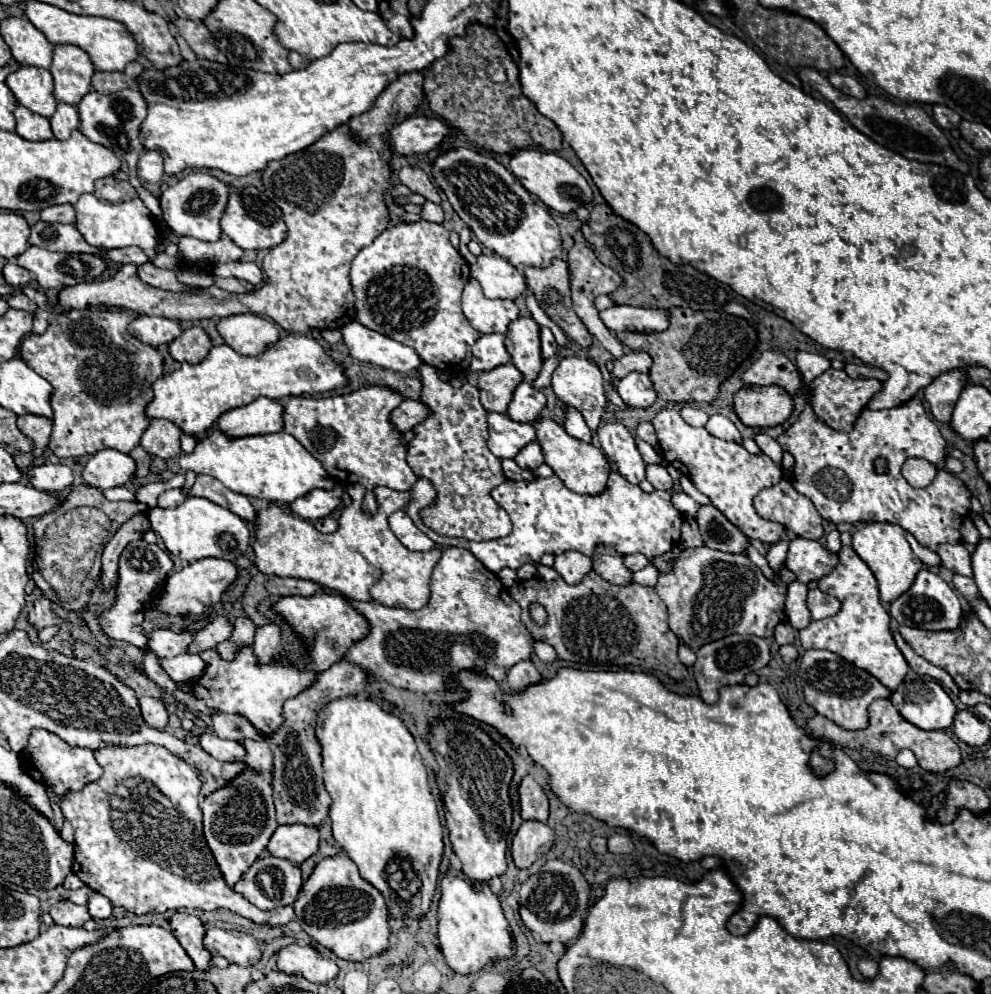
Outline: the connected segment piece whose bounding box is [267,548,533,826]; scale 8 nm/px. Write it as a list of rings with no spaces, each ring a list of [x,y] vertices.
[[[447,548],[443,550],[441,560],[437,562],[433,576],[431,576],[431,596],[429,604],[419,610],[405,610],[405,608],[389,608],[375,600],[355,602],[355,608],[369,620],[371,630],[369,636],[357,642],[337,664],[333,664],[327,672],[321,672],[319,678],[311,688],[301,692],[299,696],[287,700],[283,704],[285,724],[279,732],[267,738],[273,756],[273,798],[277,808],[277,822],[279,824],[307,824],[307,826],[321,826],[327,818],[327,810],[331,804],[331,796],[323,784],[323,766],[321,766],[321,744],[315,732],[315,716],[319,708],[327,704],[327,700],[337,700],[343,696],[367,696],[379,684],[391,684],[395,688],[405,688],[419,694],[445,694],[453,692],[445,686],[445,680],[453,678],[459,670],[477,670],[495,680],[503,680],[505,672],[517,664],[519,660],[531,658],[531,634],[521,622],[521,608],[511,600],[509,592],[497,578],[497,574],[487,572],[481,560],[463,548]]]

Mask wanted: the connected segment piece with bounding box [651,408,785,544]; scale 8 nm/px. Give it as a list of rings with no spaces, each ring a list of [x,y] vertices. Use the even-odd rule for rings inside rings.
[[[661,410],[651,424],[657,432],[665,460],[679,468],[699,492],[709,496],[713,506],[719,508],[719,512],[723,512],[723,516],[727,516],[727,520],[731,520],[731,524],[735,524],[747,538],[771,544],[785,534],[781,524],[759,518],[753,508],[753,496],[759,490],[777,484],[783,476],[781,466],[775,464],[767,454],[751,454],[737,442],[715,438],[705,428],[693,428],[677,410]]]

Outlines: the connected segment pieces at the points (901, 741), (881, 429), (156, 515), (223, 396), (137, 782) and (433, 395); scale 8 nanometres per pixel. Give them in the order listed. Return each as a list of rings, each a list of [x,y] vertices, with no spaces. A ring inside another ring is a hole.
[[[879,698],[869,706],[869,726],[859,730],[859,732],[839,728],[835,722],[831,722],[825,716],[819,716],[819,714],[815,714],[809,720],[809,728],[811,728],[811,734],[815,738],[829,740],[833,744],[849,746],[849,748],[863,746],[863,748],[867,748],[867,750],[871,750],[875,754],[885,756],[885,758],[895,758],[903,748],[909,748],[917,756],[919,766],[923,770],[929,770],[929,772],[943,772],[947,768],[955,768],[963,760],[957,742],[947,732],[943,732],[943,730],[921,730],[921,728],[913,726],[911,722],[907,722],[899,714],[899,710],[887,698]]]
[[[911,398],[901,406],[885,410],[865,408],[851,432],[835,432],[823,424],[823,420],[815,416],[811,402],[807,402],[797,422],[793,422],[777,438],[777,442],[795,458],[791,478],[793,488],[807,496],[825,520],[835,524],[899,524],[929,550],[935,550],[945,542],[961,542],[955,520],[959,518],[961,526],[963,518],[969,514],[971,490],[959,478],[945,472],[945,438],[919,398]],[[879,458],[887,462],[885,472],[875,470],[875,462]],[[907,458],[925,458],[927,462],[935,464],[935,480],[925,488],[913,488],[901,474],[901,466]]]
[[[187,496],[185,502],[177,508],[163,510],[153,508],[151,510],[151,526],[153,530],[163,538],[167,550],[173,556],[179,556],[181,560],[193,562],[201,558],[225,558],[225,560],[237,560],[249,546],[251,532],[247,528],[247,522],[241,520],[231,510],[197,496]]]
[[[291,334],[279,338],[275,346],[259,356],[241,356],[227,344],[211,348],[209,356],[199,364],[181,364],[179,370],[165,374],[153,384],[155,400],[147,406],[149,418],[167,418],[187,434],[205,434],[215,420],[233,408],[247,406],[265,396],[281,400],[289,396],[321,394],[341,390],[349,382],[343,366],[339,366],[325,348],[305,334]]]
[[[107,746],[95,750],[95,758],[103,768],[103,776],[77,792],[69,792],[61,810],[75,830],[75,862],[73,872],[93,888],[107,896],[113,906],[123,906],[127,912],[137,916],[147,912],[167,912],[177,908],[199,908],[199,910],[231,910],[251,922],[267,926],[285,926],[295,920],[291,906],[273,910],[259,910],[247,898],[239,896],[219,872],[219,866],[203,836],[203,812],[199,806],[201,778],[197,768],[177,758],[163,746]]]
[[[429,364],[419,366],[421,378],[423,378],[423,390],[421,398],[427,408],[431,408],[431,416],[423,420],[423,424],[417,424],[413,428],[413,440],[407,444],[407,464],[419,478],[431,480],[435,484],[435,504],[431,508],[423,508],[423,524],[427,528],[443,534],[443,536],[459,536],[465,540],[495,540],[501,536],[507,536],[511,532],[511,520],[495,500],[491,500],[491,488],[497,488],[503,484],[505,474],[501,468],[501,460],[493,456],[487,448],[487,412],[479,404],[479,390],[471,384],[463,384],[461,388],[451,386],[449,382],[443,382],[437,376],[437,370]]]

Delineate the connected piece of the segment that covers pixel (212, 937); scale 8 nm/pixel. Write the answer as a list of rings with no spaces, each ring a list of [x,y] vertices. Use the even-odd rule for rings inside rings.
[[[207,928],[203,944],[211,954],[223,956],[239,966],[253,966],[261,960],[263,954],[259,942],[251,934],[239,930]]]

